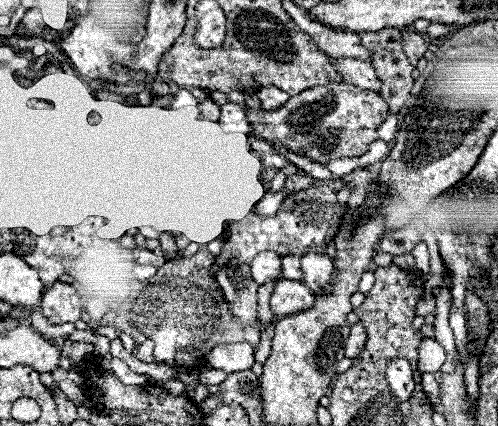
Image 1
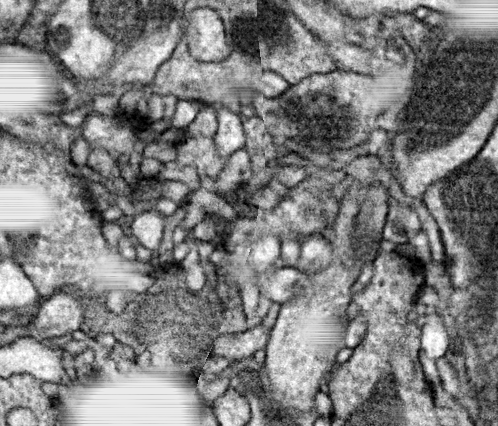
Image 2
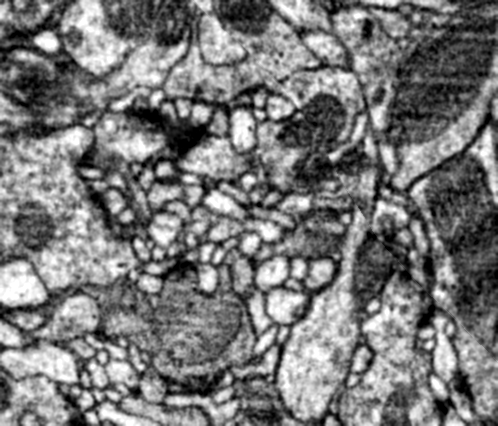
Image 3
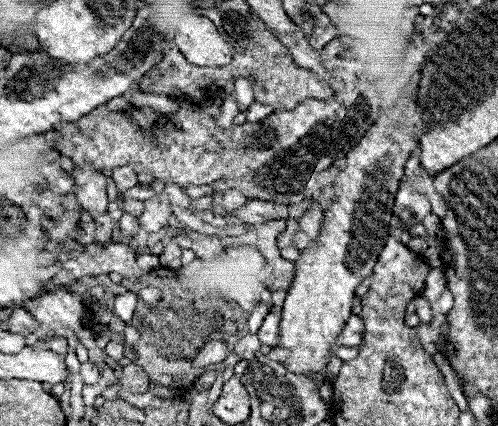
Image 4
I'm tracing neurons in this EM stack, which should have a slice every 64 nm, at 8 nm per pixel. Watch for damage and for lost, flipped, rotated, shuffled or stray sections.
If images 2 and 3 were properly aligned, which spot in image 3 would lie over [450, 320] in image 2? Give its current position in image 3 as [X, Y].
[460, 344]

